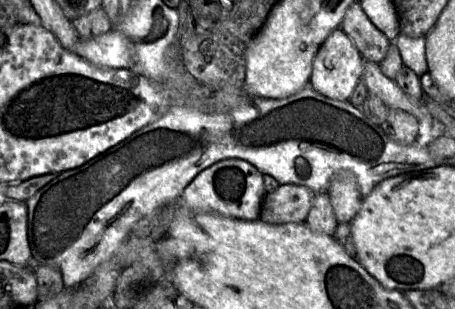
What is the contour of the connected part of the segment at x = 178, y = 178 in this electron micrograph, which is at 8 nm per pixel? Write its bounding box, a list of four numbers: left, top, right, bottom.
[25,83,437,289]

